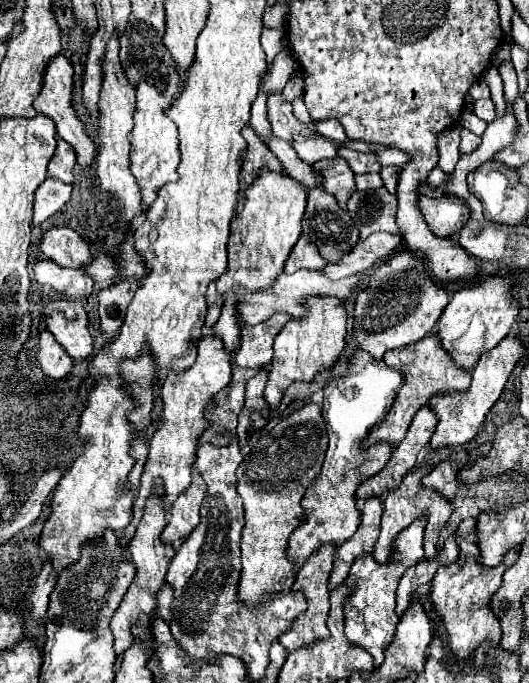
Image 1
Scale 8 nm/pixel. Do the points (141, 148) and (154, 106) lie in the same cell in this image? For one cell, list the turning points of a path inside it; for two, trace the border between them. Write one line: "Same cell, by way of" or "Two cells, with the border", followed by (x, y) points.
Same cell, by way of (149, 122)

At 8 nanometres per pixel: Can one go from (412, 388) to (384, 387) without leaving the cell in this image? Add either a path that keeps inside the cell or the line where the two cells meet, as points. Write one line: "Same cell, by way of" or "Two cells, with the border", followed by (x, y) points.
Two cells, with the border (383, 360), (388, 366), (394, 367), (403, 374), (404, 383), (400, 386), (390, 411), (382, 420), (382, 423), (373, 429), (371, 437), (368, 439)

